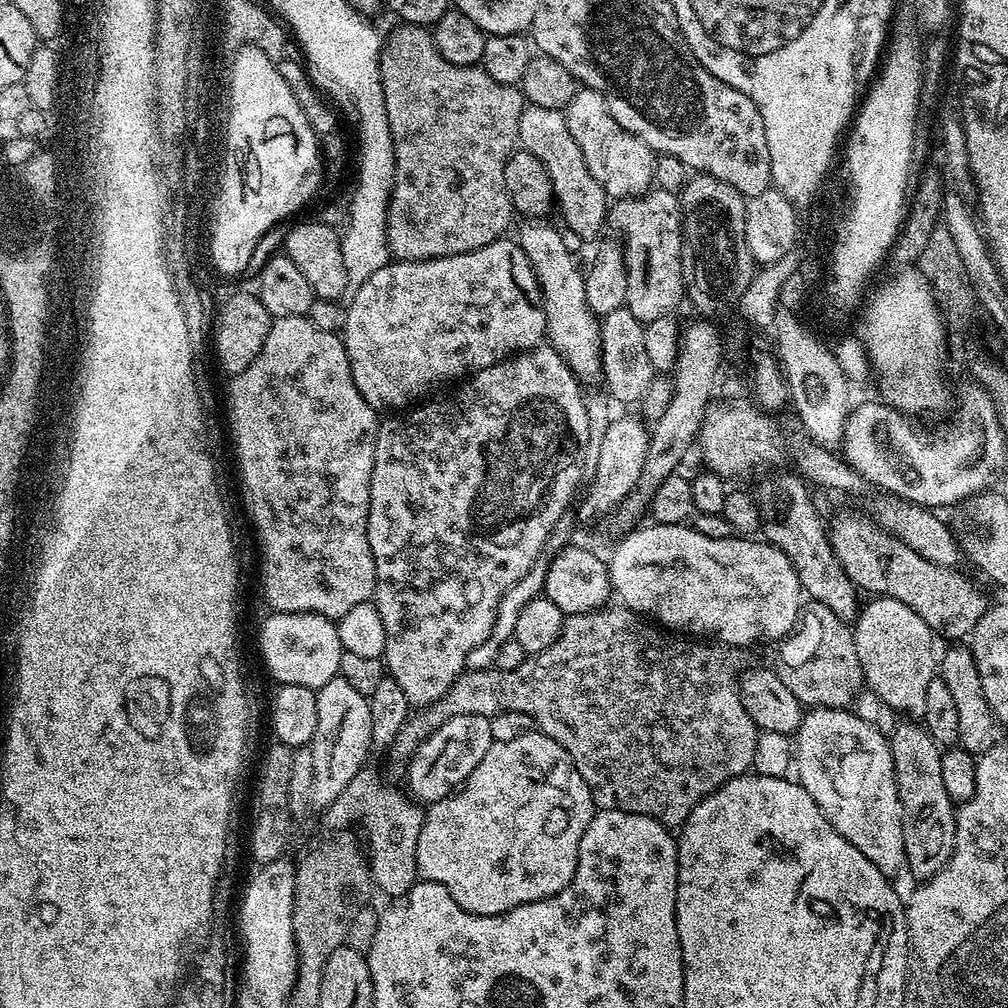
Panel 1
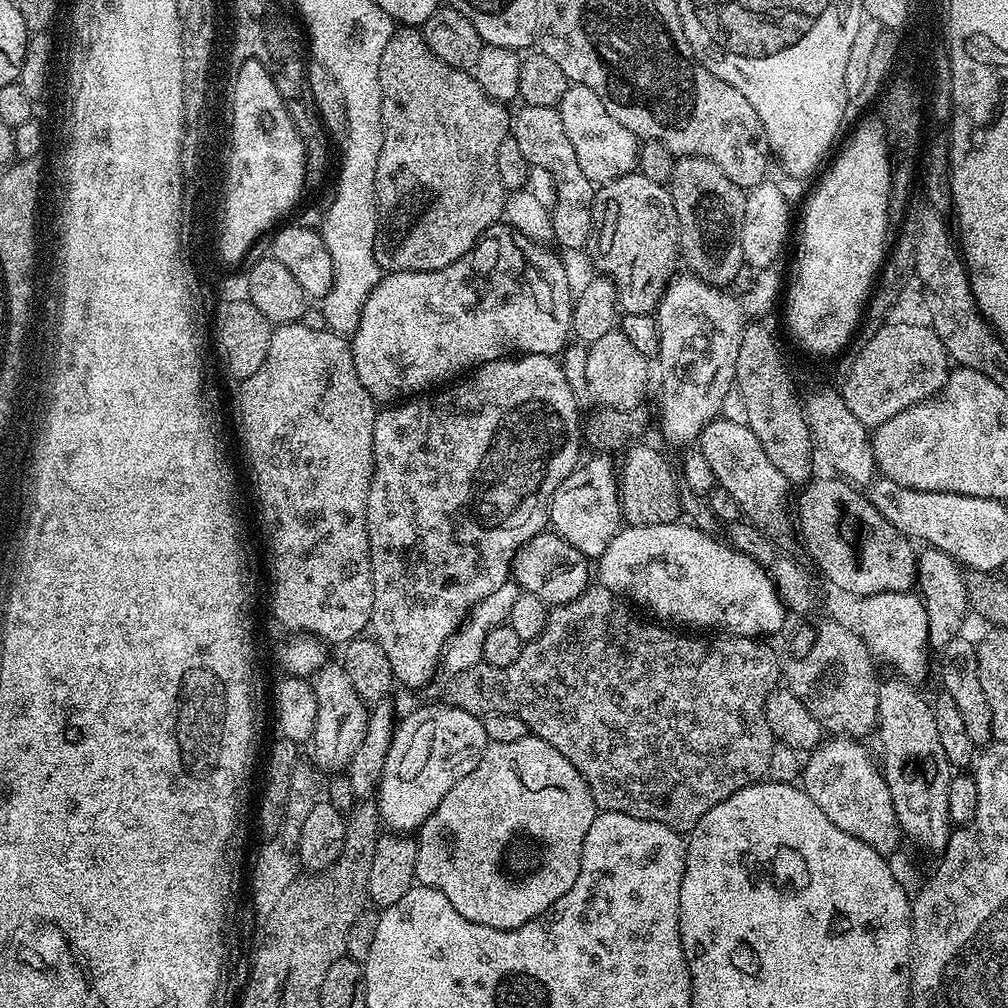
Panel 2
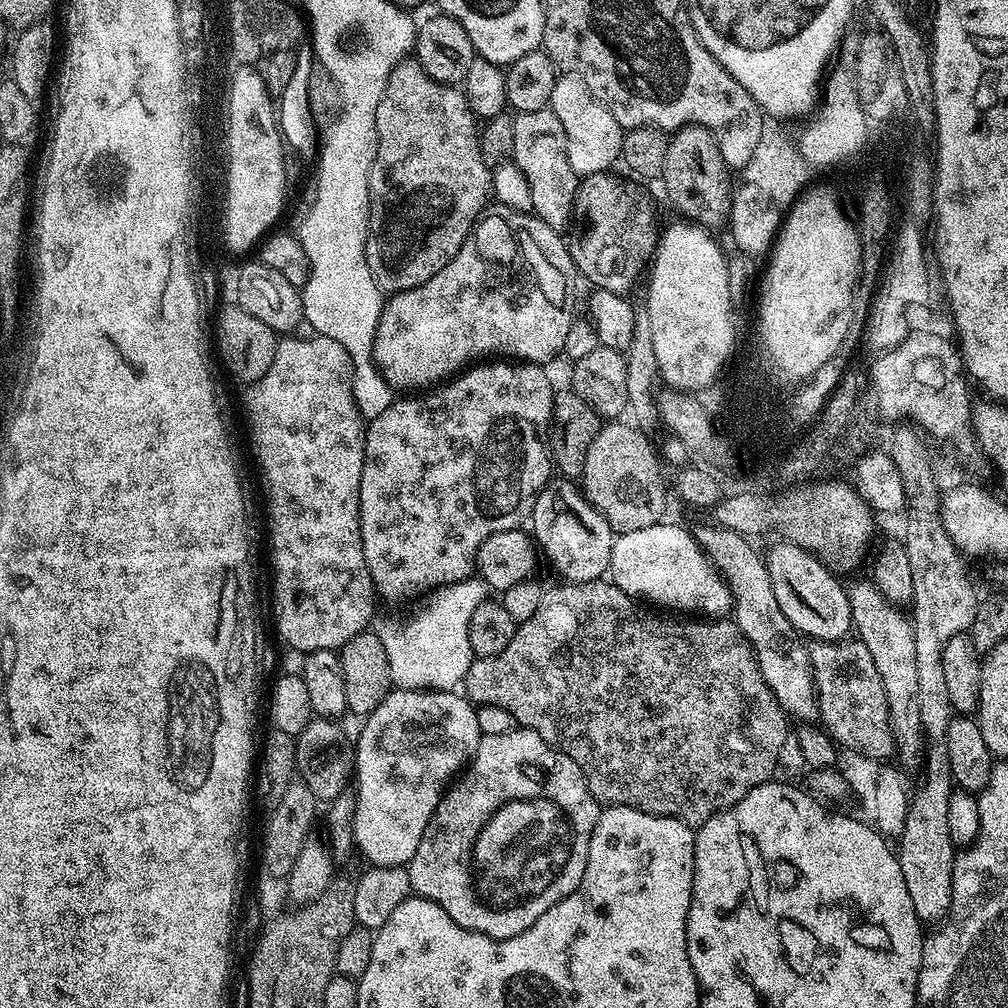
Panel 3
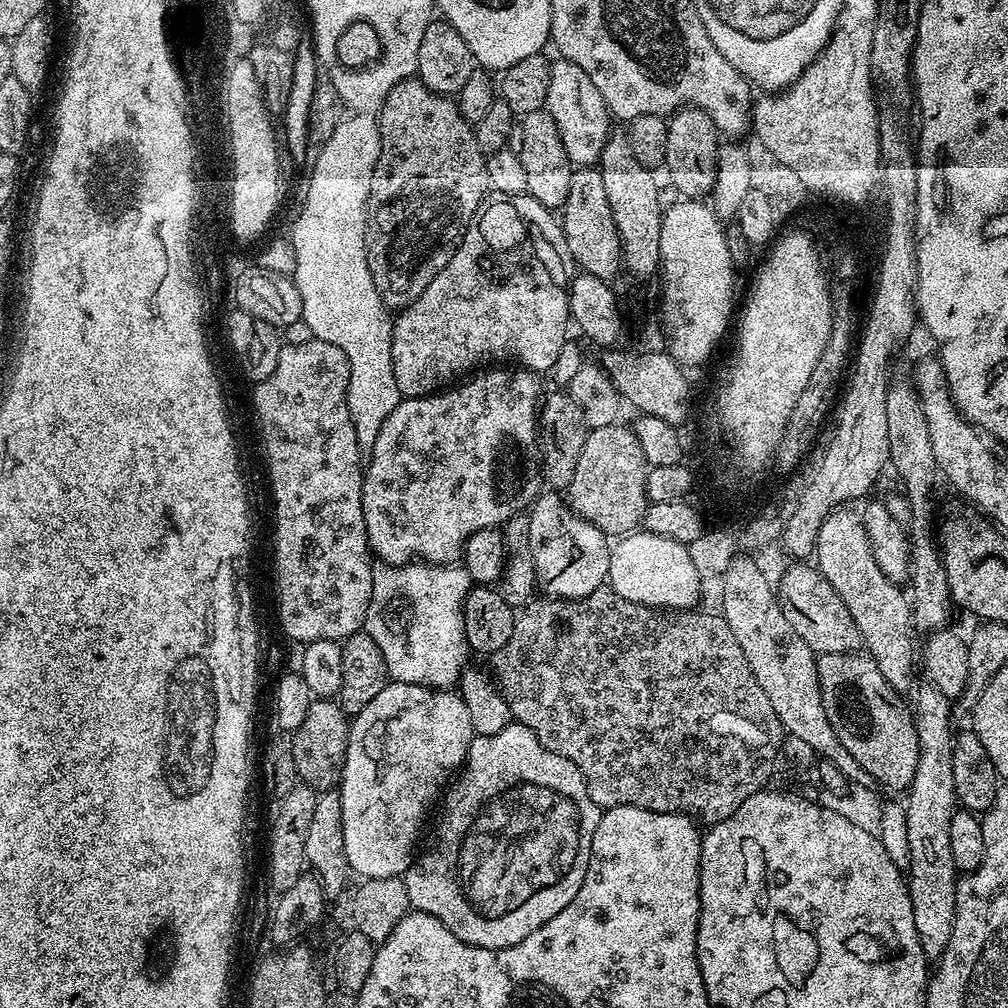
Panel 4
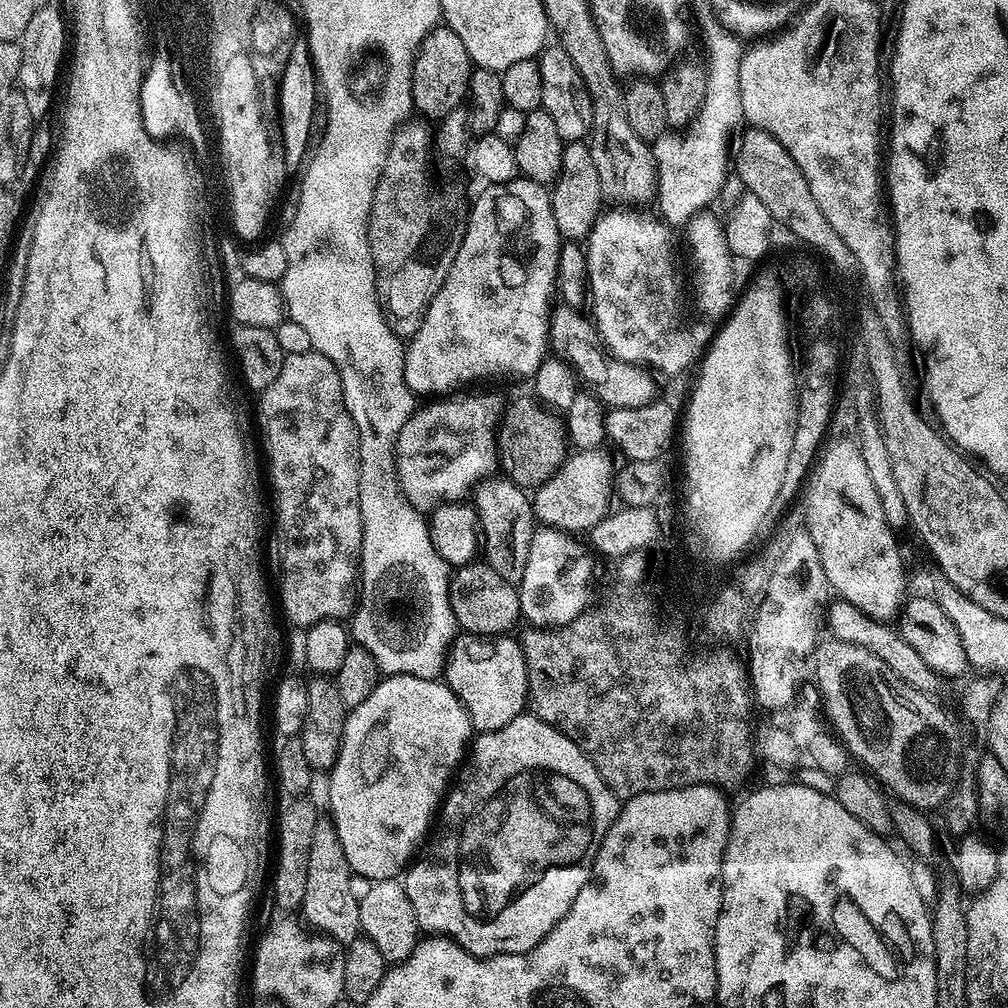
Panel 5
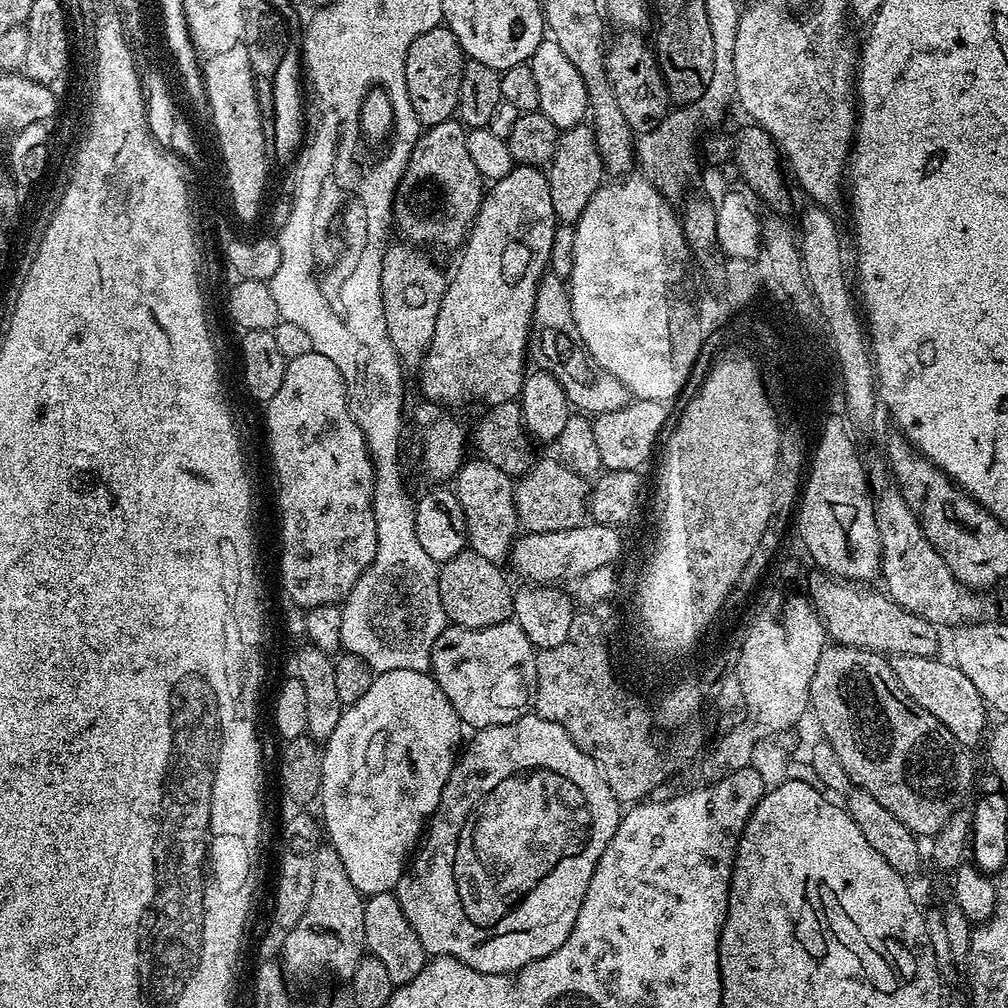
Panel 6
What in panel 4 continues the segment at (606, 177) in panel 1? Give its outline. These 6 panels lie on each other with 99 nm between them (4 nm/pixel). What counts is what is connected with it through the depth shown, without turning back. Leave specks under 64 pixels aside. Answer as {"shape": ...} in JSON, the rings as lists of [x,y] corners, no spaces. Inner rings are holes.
{"shape":[[[559,58],[551,61],[550,91],[546,93],[546,111],[554,118],[554,126],[558,126],[558,134],[562,134],[562,146],[566,146],[566,154],[573,166],[595,165],[602,154],[602,146],[610,135],[608,120],[610,113],[602,94],[598,94],[598,86],[590,82],[586,70],[582,66],[574,66],[574,62]]]}

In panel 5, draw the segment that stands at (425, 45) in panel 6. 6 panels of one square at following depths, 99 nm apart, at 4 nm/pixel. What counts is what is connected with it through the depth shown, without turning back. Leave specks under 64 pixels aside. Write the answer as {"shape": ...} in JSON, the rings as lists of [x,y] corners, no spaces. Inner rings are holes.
{"shape":[[[447,26],[431,28],[416,49],[412,71],[413,109],[429,121],[443,120],[446,114],[450,114],[450,110],[459,108],[465,103],[473,67],[466,45],[462,43],[462,38],[458,38],[458,34],[454,34],[452,28]]]}

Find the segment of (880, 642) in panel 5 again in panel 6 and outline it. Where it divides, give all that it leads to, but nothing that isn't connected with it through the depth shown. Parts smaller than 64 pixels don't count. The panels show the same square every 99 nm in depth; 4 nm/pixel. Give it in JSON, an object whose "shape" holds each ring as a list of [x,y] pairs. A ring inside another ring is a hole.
{"shape":[[[896,654],[891,657],[890,663],[894,678],[898,678],[902,690],[910,699],[918,702],[922,710],[930,710],[930,714],[934,714],[934,718],[938,718],[938,722],[942,722],[942,726],[946,726],[946,730],[954,734],[957,742],[971,746],[981,739],[981,743],[989,727],[988,713],[990,713],[983,697],[980,696],[974,683],[956,667],[955,663],[948,661],[947,664],[944,660],[936,659],[935,655]]]}

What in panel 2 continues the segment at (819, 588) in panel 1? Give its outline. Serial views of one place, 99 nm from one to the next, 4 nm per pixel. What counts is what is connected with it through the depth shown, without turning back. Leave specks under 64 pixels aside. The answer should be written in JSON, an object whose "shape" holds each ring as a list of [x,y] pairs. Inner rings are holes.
{"shape":[[[724,419],[710,421],[701,430],[698,439],[700,453],[706,458],[706,462],[710,462],[710,470],[714,470],[717,485],[730,490],[734,502],[738,502],[741,513],[769,540],[781,542],[780,540],[788,540],[791,536],[793,539],[794,520],[790,515],[788,479],[770,462],[766,451],[746,423],[739,419],[738,421]]]}

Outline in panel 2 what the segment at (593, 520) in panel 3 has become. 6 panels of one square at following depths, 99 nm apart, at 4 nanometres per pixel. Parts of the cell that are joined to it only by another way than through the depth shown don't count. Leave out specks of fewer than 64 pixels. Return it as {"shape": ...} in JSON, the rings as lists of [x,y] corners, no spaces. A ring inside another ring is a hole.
{"shape":[[[596,454],[592,461],[581,463],[554,490],[548,503],[548,524],[574,550],[589,558],[599,558],[622,527],[618,468],[611,455]]]}

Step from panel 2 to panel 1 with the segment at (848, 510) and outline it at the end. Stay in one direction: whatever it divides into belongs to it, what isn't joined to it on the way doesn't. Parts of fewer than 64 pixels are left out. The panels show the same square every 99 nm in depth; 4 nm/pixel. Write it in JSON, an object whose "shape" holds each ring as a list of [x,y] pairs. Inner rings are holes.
{"shape":[[[840,512],[833,518],[828,531],[828,540],[832,543],[834,554],[838,558],[840,568],[846,572],[850,582],[854,582],[861,593],[870,592],[877,597],[888,597],[897,599],[898,602],[905,603],[906,606],[914,610],[926,626],[937,637],[945,636],[948,642],[960,642],[974,630],[978,618],[982,618],[984,611],[989,608],[990,600],[984,597],[984,592],[968,576],[960,573],[959,567],[947,568],[938,566],[922,554],[914,554],[906,542],[899,540],[897,536],[892,536],[886,529],[880,527],[871,515],[863,516],[860,512]]]}

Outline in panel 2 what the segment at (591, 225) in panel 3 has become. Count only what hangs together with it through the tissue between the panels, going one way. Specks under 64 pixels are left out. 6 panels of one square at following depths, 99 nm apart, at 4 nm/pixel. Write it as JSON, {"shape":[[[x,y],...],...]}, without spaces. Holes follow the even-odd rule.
{"shape":[[[639,170],[628,172],[609,184],[599,185],[592,198],[592,264],[599,275],[608,277],[616,287],[616,299],[625,304],[628,312],[648,312],[650,305],[656,306],[661,293],[678,268],[680,231],[678,218],[674,214],[672,194],[664,184],[652,182]]]}

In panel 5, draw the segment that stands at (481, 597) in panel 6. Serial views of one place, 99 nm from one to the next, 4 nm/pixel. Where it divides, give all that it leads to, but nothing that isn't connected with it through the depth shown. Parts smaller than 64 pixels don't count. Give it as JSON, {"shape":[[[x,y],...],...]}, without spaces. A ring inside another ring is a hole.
{"shape":[[[473,562],[463,564],[451,573],[448,581],[448,593],[450,594],[450,606],[457,625],[469,636],[503,636],[511,633],[516,623],[521,623],[520,593],[517,585],[506,582],[486,562]]]}

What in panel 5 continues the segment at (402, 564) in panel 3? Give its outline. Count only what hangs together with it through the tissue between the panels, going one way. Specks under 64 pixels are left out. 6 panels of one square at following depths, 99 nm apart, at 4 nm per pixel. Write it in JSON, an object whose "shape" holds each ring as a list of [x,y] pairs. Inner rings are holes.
{"shape":[[[467,392],[417,407],[396,435],[396,481],[404,496],[420,510],[463,501],[468,491],[469,495],[493,475],[495,468],[497,471],[502,404],[492,392]]]}

